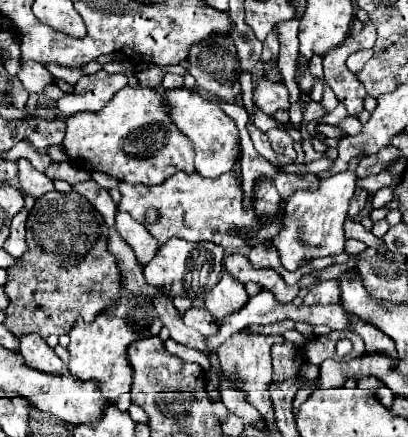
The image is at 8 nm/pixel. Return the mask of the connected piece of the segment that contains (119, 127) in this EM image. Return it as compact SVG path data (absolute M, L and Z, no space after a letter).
M124 87L120 89L112 101L96 111L96 113L76 113L66 119L66 139L62 143L68 159L72 165L84 171L102 171L118 181L126 181L130 185L158 185L170 175L178 171L194 173L194 145L186 135L178 131L174 121L170 119L170 105L166 103L164 95L156 89L134 89Z

